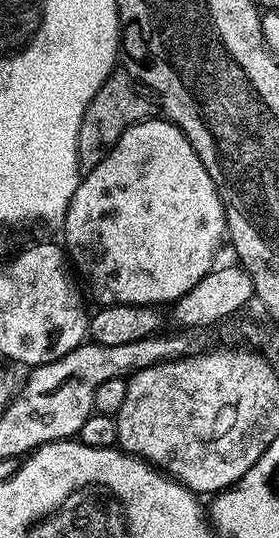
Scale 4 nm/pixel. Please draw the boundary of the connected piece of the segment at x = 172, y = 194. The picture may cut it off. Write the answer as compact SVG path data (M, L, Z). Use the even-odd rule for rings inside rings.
M152 116L144 122L130 126L115 142L114 146L108 150L106 156L101 160L101 164L97 164L92 170L86 171L80 177L79 187L77 192L73 192L73 200L69 204L67 215L62 220L61 229L63 229L61 242L65 247L70 265L76 271L79 269L87 277L87 286L91 289L92 296L99 301L100 307L120 306L121 304L158 307L159 302L175 303L182 294L187 294L189 288L196 286L216 265L215 257L218 256L219 249L225 246L225 239L227 238L227 217L213 180L209 180L205 166L201 164L197 152L193 152L193 144L189 144L189 140L183 135L181 128L177 128L172 122L168 122L166 117Z

